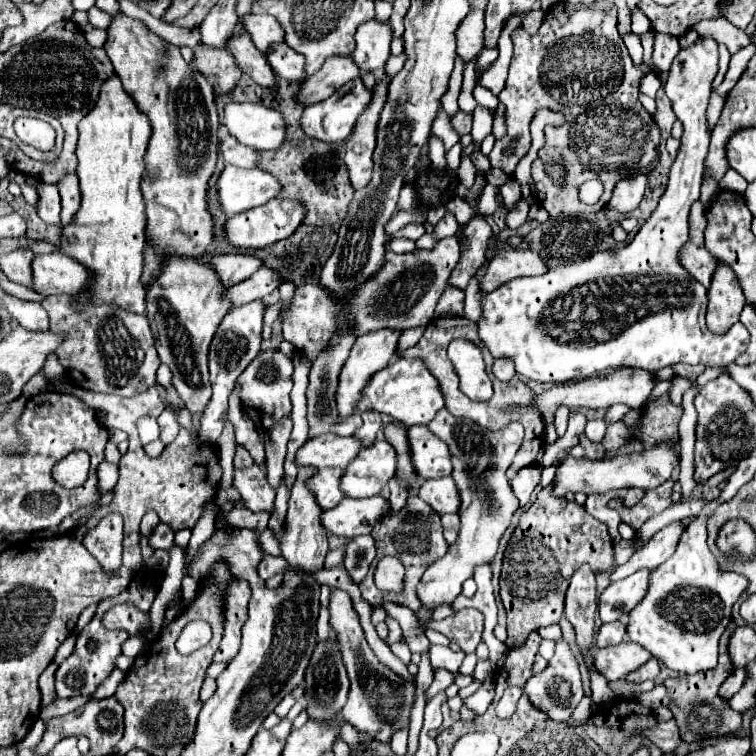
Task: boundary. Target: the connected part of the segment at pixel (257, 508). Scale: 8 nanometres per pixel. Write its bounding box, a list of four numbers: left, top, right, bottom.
[233,464,275,512]

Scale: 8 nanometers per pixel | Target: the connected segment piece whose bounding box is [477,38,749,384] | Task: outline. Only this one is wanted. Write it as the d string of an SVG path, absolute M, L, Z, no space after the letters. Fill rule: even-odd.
M697 38L691 46L687 48L681 48L679 54L675 56L671 68L669 68L669 74L667 74L667 82L665 82L665 92L671 100L671 106L673 106L673 112L675 116L683 122L683 136L681 136L681 150L677 154L677 158L673 160L673 166L671 166L671 172L669 172L669 182L667 182L667 190L665 194L661 196L659 200L659 206L657 210L647 218L647 222L643 224L643 228L635 234L635 238L623 246L623 248L617 248L617 250L607 250L607 252L597 252L593 254L591 258L585 258L581 262L567 262L559 268L553 268L549 270L547 274L539 276L539 278L515 278L503 286L499 286L497 290L489 292L483 296L483 316L481 320L477 322L479 324L479 338L483 340L483 344L489 348L489 352L493 354L493 358L497 356L509 356L513 362L515 362L515 370L529 378L529 380L535 380L535 382L543 382L543 384L563 384L563 382L569 382L569 380L581 380L581 378L587 378L589 372L603 372L603 370L611 370L611 368L623 368L623 366L629 366L629 368L645 368L645 370L661 370L663 366L671 366L671 364L677 364L677 362L685 362L685 364L705 364L705 366L723 366L723 364L729 364L733 362L737 356L741 356L745 350L747 350L747 344L749 344L749 336L747 336L747 328L743 328L743 324L739 322L739 330L737 328L731 328L727 334L723 336L717 336L713 332L707 330L705 326L705 288L695 282L695 278L683 268L683 264L679 264L679 248L683 248L683 244L687 242L687 236L689 236L689 210L691 210L691 204L699 200L699 186L701 186L701 176L703 176L703 160L707 156L707 150L709 150L709 126L707 126L707 104L709 104L709 94L711 94L711 82L717 74L717 60L719 60L719 52L717 52L717 42L713 38ZM571 292L577 292L577 298L581 300L581 306L585 306L585 312L579 320L567 320L567 294ZM583 328L587 330L587 336L585 338L591 338L595 340L597 344L593 346L583 346Z

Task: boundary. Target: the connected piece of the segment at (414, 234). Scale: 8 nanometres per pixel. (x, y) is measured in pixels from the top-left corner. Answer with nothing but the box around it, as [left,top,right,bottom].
[387,222,425,245]

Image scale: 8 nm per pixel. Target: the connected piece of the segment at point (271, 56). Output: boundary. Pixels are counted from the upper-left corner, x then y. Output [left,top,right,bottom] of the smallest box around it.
[267,44,307,82]

